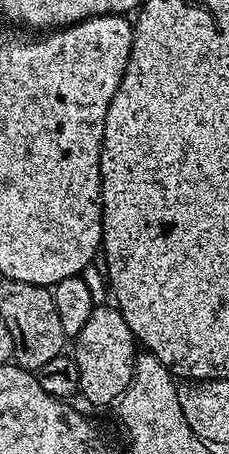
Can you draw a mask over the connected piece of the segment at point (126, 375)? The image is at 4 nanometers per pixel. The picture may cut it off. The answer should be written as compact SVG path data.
M99 303L92 310L92 318L84 325L84 330L73 337L72 355L80 370L78 392L90 404L113 405L126 393L126 387L132 382L136 341L128 322L124 322L122 313L109 303Z

